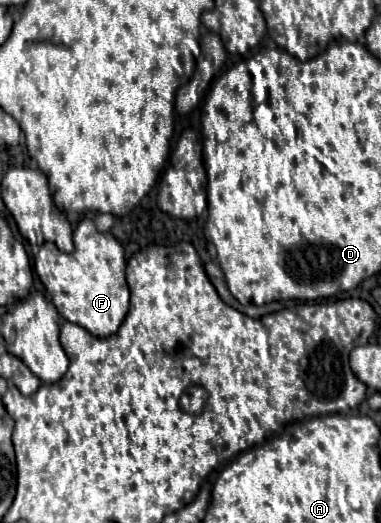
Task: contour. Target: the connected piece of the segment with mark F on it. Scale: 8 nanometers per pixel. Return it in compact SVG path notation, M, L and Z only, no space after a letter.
M90 218L78 222L74 230L74 246L76 250L72 254L64 254L54 242L44 242L34 258L34 270L40 276L46 294L52 298L60 316L64 316L68 322L80 324L98 338L110 336L120 328L130 300L128 284L124 278L124 248L110 232L98 232Z

